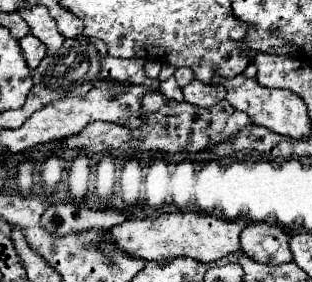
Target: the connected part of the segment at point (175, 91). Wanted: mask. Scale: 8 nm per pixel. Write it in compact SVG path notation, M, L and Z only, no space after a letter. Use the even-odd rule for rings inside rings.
M169 77L167 81L161 83L159 87L161 95L165 95L167 99L173 99L173 101L183 101L183 93L181 93L181 87L177 85L177 81L173 77Z

